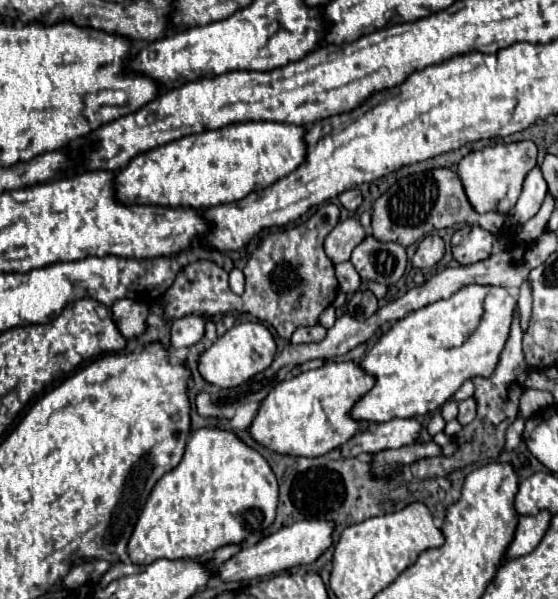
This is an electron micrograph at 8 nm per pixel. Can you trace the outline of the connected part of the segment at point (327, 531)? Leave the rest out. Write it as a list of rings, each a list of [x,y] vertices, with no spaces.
[[[299,521],[289,527],[281,527],[277,533],[261,539],[253,547],[241,549],[237,555],[233,555],[229,561],[225,561],[221,567],[217,567],[213,573],[221,581],[247,581],[253,577],[267,577],[273,573],[281,573],[285,569],[313,563],[329,545],[331,545],[331,531],[333,523],[327,521]]]

